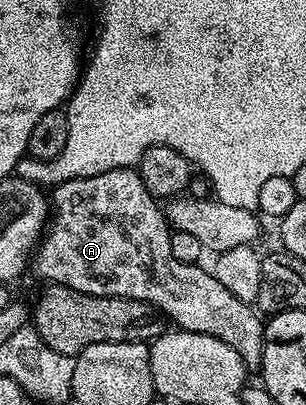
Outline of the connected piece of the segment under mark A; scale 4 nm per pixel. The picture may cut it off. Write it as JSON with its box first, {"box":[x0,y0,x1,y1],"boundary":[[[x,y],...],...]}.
{"box":[31,167,265,368],"boundary":[[[120,167],[95,177],[66,179],[52,188],[51,222],[32,256],[31,267],[43,278],[49,279],[45,281],[75,289],[79,293],[147,301],[147,305],[154,307],[162,316],[169,315],[174,328],[215,337],[223,341],[223,345],[231,345],[231,349],[243,357],[246,368],[260,368],[265,348],[265,323],[262,316],[250,304],[234,297],[224,285],[219,285],[212,270],[205,268],[204,271],[204,266],[175,261],[171,253],[170,230],[158,200],[143,185],[140,170]]]}

